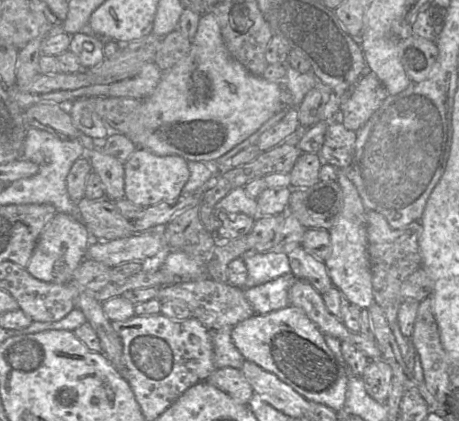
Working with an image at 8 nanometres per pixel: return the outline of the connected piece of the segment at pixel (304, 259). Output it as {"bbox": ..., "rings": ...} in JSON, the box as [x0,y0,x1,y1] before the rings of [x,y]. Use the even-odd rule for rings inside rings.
{"bbox":[287,246,334,294],"rings":[[[301,246],[294,247],[287,256],[290,273],[296,279],[309,282],[320,294],[334,287],[325,263],[310,255]]]}

